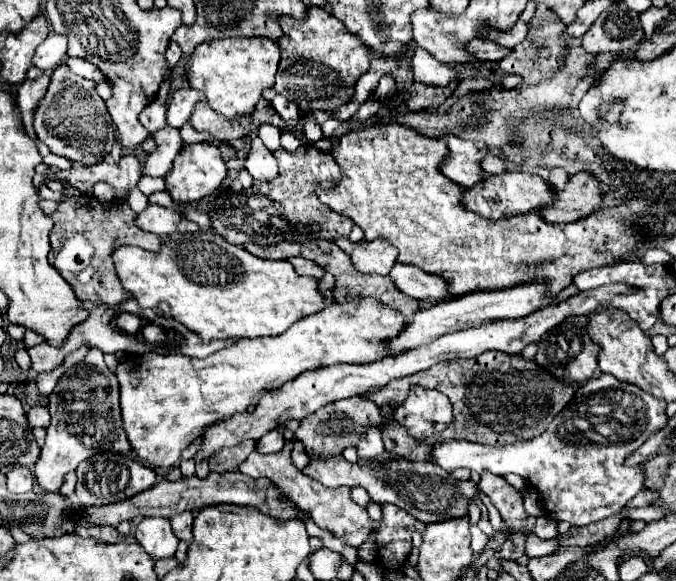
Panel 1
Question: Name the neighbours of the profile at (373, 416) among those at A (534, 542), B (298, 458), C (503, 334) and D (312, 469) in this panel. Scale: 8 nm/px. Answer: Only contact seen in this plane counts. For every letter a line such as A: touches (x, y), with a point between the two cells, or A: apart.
A: apart
B: touches (303, 447)
C: touches (330, 403)
D: touches (326, 457)

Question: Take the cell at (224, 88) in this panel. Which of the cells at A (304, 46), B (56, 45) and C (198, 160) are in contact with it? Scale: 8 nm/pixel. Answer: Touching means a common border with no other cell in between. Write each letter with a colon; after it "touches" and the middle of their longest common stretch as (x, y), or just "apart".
A: touches (278, 62)
B: apart
C: apart

